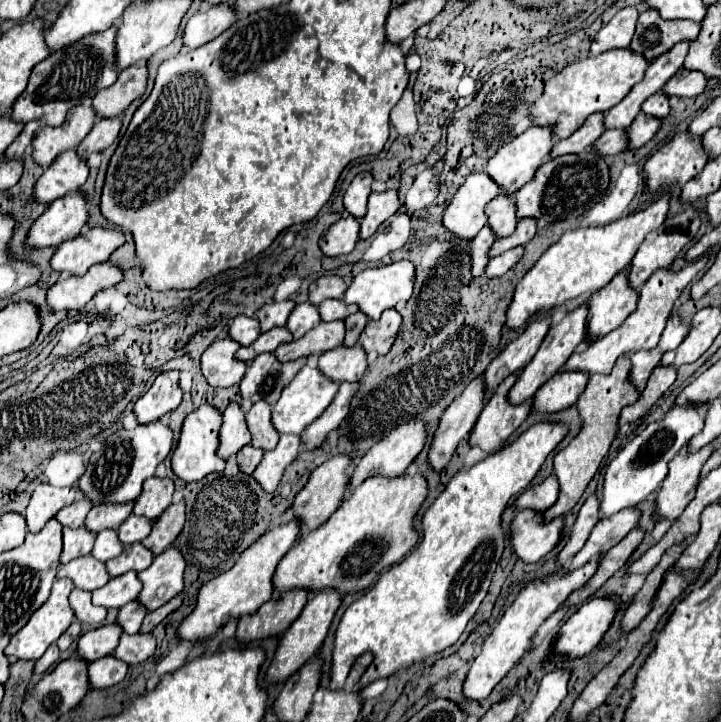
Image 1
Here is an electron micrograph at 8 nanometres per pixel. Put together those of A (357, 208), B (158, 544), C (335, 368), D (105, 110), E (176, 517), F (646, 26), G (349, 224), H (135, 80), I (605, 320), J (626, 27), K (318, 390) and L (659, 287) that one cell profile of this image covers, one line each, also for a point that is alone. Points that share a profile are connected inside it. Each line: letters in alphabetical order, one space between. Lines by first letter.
A
B E
C
D H
F
G
I
J
K
L

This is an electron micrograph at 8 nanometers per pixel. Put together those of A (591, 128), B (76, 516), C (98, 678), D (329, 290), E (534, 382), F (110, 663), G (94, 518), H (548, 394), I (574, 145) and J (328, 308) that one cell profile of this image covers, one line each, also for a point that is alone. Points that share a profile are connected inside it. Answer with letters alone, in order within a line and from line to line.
A I
B
C F
D
E
G
H
J

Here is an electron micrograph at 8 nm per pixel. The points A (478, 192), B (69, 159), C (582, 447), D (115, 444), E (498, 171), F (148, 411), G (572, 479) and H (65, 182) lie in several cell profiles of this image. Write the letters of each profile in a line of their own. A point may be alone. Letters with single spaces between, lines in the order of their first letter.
A
B H
C G
D
E
F

